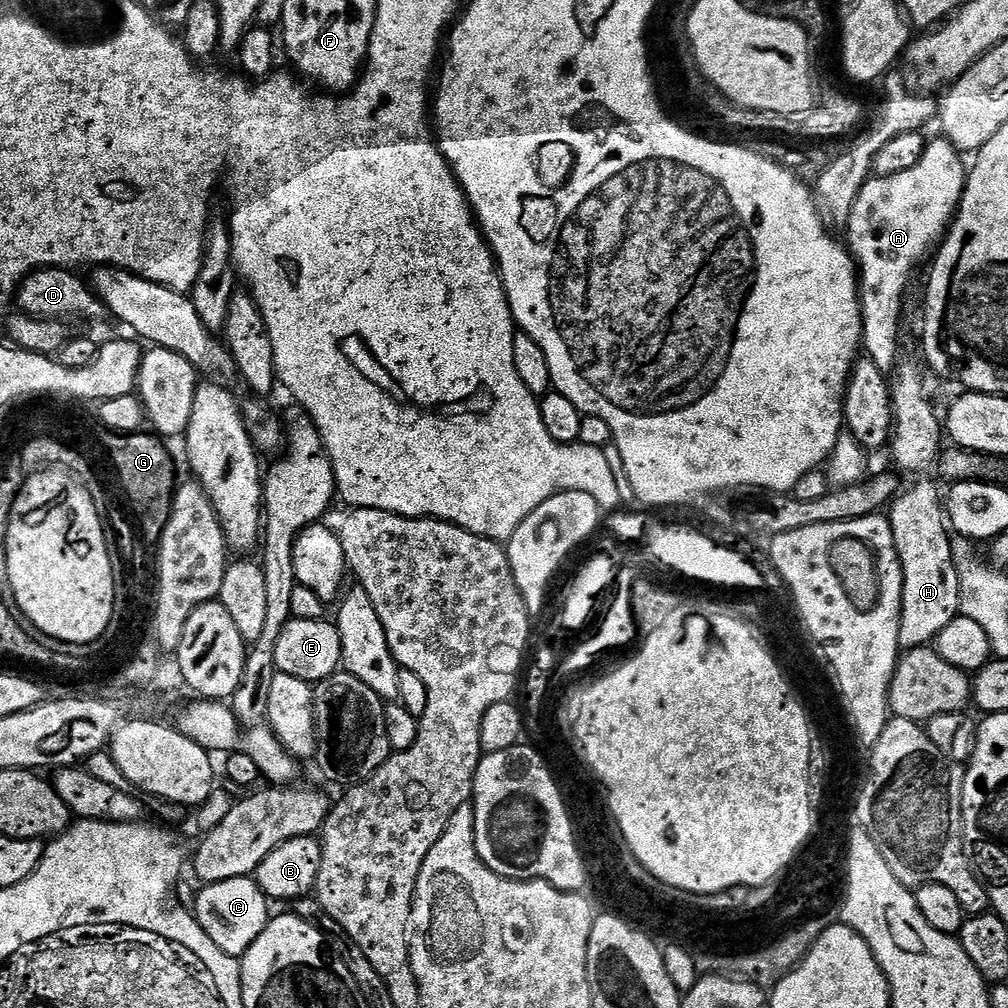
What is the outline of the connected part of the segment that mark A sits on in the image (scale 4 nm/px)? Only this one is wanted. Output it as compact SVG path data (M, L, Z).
M937 138L937 140L929 139L927 143L925 143L922 158L914 166L910 166L910 170L902 170L902 174L894 174L893 176L877 176L875 178L869 178L869 180L862 186L862 190L858 194L858 198L850 210L850 218L846 225L846 231L848 231L846 247L848 251L852 253L852 259L855 260L858 265L858 279L860 282L860 318L864 321L862 348L866 353L867 359L873 360L878 366L878 370L885 374L891 373L898 363L896 351L900 348L900 315L904 312L904 295L908 292L908 279L911 278L912 271L923 262L924 255L926 255L928 251L931 253L933 249L943 241L955 217L956 209L960 206L960 199L964 193L964 182L966 179L966 160L965 164L964 160L965 157L962 153L956 149L953 144L949 143L948 140L943 138Z

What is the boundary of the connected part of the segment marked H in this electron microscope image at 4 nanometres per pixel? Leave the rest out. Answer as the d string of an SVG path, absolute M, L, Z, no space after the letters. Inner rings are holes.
M920 480L917 484L912 484L908 489L901 491L890 505L890 519L894 530L894 546L898 550L898 558L902 562L902 610L900 611L900 647L907 650L909 648L923 648L931 645L954 622L954 618L960 615L960 579L956 569L956 559L952 556L952 541L949 525L946 523L946 512L942 507L942 492L936 489L936 484L932 480Z

